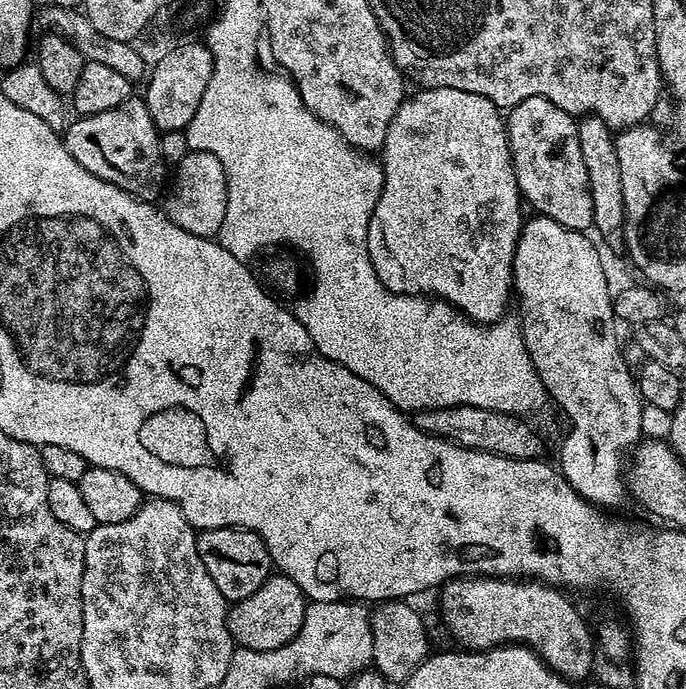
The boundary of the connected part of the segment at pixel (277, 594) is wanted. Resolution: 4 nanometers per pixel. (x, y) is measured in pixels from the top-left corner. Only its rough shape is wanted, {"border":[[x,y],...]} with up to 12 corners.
{"border":[[269,575],[228,608],[239,647],[269,652],[297,639],[306,597]]}

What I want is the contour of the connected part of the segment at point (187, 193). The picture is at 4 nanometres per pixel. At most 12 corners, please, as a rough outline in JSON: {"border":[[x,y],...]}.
{"border":[[191,149],[175,165],[165,213],[215,237],[228,205],[225,168]]}

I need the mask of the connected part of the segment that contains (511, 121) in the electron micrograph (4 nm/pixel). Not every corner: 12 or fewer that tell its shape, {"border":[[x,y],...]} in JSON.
{"border":[[541,96],[506,116],[533,213],[593,227],[577,121]]}

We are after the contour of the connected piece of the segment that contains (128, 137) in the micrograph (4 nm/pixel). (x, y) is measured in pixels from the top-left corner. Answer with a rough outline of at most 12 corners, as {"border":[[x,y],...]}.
{"border":[[143,99],[81,116],[62,139],[87,172],[157,199],[166,163]]}

